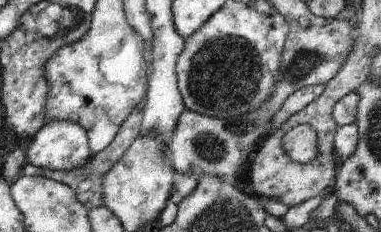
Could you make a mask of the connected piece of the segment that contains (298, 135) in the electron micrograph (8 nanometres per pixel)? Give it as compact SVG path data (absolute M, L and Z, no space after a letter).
M299 125L283 136L282 149L290 160L307 164L317 158L318 136L309 125Z

